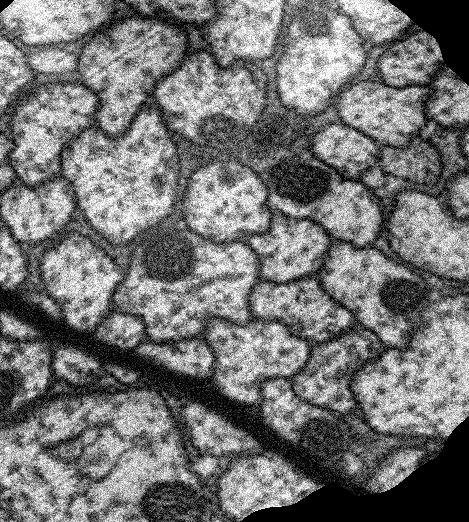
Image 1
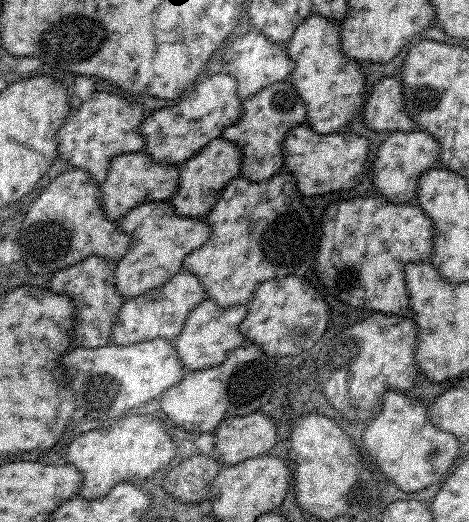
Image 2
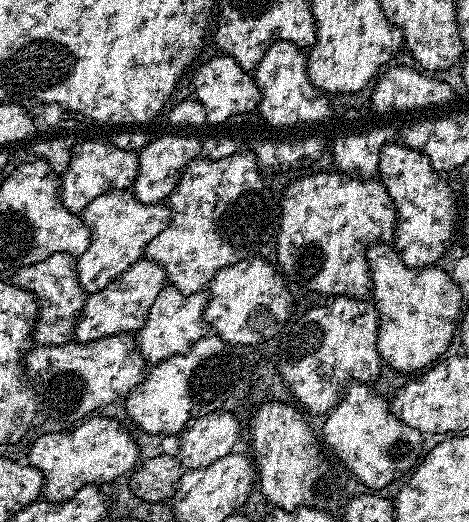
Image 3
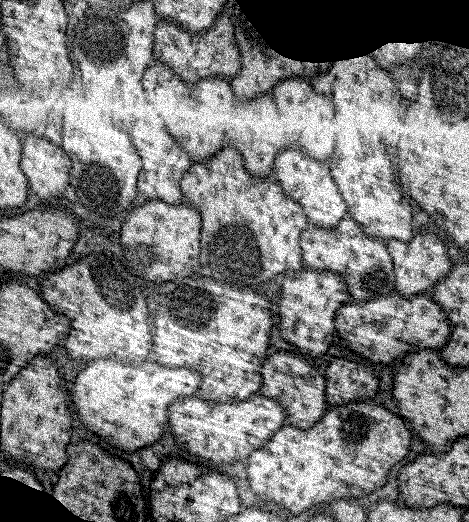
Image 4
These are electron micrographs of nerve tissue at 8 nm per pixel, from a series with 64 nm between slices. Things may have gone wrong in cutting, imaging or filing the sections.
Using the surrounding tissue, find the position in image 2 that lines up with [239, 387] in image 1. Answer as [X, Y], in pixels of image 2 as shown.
[148, 219]

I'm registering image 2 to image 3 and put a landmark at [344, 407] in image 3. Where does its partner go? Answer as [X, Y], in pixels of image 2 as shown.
[377, 414]

